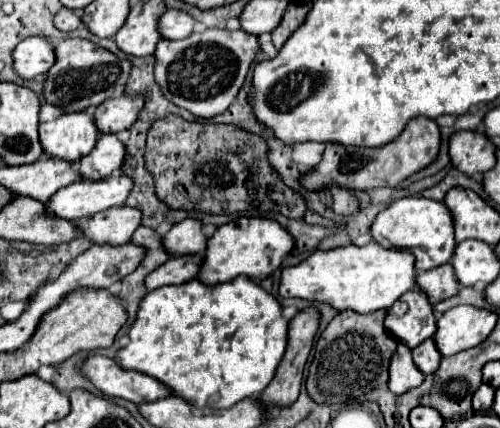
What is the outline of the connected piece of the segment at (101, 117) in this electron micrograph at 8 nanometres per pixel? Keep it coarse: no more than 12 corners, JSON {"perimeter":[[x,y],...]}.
{"perimeter":[[121,95],[95,109],[101,133],[129,129],[145,97]]}

